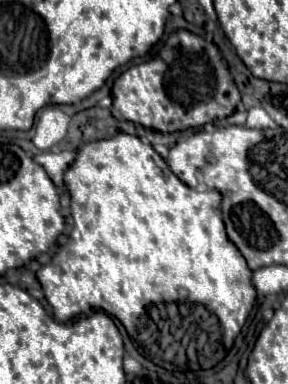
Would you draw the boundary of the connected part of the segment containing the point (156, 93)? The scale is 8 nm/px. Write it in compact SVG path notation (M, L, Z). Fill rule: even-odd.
M175 31L159 47L157 57L131 65L113 81L113 105L111 111L127 121L141 123L143 127L173 133L189 127L203 127L217 119L229 117L241 95L233 83L233 77L221 59L219 49L207 43L203 37L189 31Z

